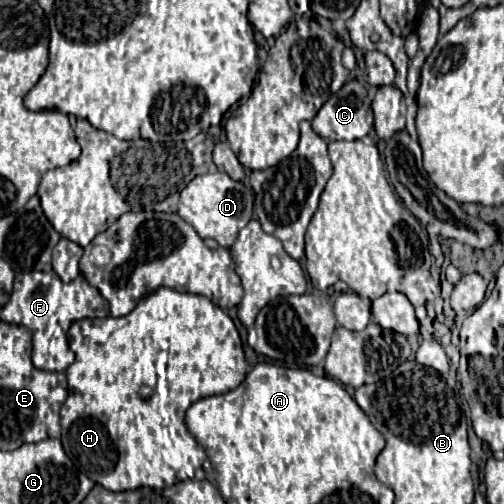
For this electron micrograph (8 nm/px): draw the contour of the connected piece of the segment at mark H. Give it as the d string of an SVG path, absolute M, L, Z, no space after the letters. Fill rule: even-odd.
M160 287L142 297L136 309L126 317L74 321L68 329L68 343L76 353L76 361L66 369L68 399L62 405L60 423L62 445L72 463L84 471L88 479L116 493L138 487L164 489L178 481L193 479L198 467L206 461L206 453L190 435L185 423L190 403L232 391L247 375L248 363L234 321L202 295L176 293L174 289Z

